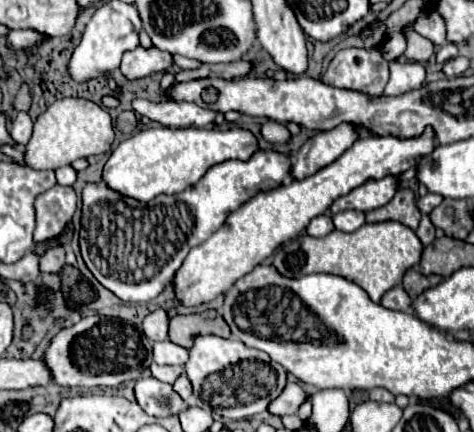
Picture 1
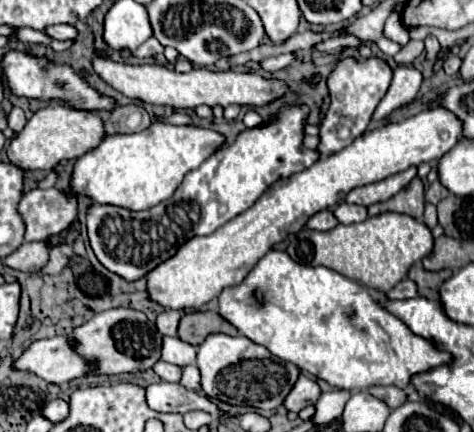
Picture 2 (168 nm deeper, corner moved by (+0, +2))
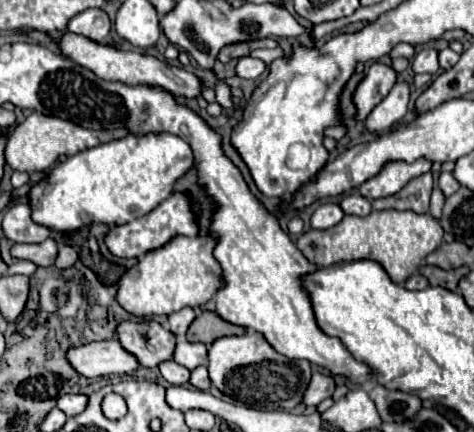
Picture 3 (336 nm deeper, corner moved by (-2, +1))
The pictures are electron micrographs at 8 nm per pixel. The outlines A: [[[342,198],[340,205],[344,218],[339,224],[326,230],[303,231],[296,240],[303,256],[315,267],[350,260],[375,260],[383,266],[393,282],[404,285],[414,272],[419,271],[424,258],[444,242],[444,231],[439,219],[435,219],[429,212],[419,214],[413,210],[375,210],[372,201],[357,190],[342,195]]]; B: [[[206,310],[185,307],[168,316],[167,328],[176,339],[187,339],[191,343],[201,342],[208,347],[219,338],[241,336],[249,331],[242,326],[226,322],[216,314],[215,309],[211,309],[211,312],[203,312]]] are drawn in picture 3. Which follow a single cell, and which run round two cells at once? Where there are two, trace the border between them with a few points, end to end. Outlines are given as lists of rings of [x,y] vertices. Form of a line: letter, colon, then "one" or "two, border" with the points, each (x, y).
A: two, border (373, 210), (367, 215), (350, 213), (344, 215)
B: two, border (199, 310), (188, 325), (185, 333), (186, 338)

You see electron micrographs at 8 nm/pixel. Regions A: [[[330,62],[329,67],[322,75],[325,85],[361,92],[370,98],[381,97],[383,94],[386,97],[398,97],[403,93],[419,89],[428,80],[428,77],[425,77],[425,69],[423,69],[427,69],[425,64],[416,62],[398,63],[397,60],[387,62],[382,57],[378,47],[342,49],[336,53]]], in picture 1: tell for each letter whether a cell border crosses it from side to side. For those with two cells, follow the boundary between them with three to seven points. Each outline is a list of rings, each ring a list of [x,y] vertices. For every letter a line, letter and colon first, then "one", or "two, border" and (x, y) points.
A: two, border (390, 62), (389, 77), (384, 86), (384, 93)

